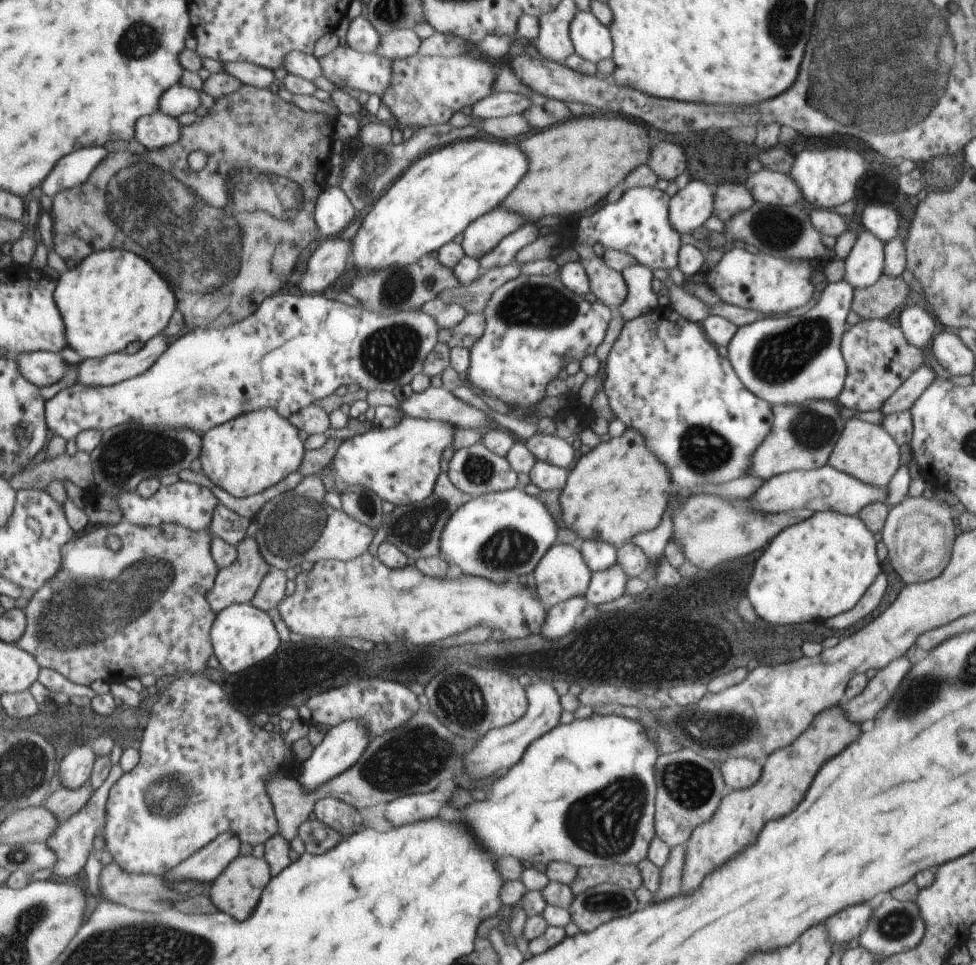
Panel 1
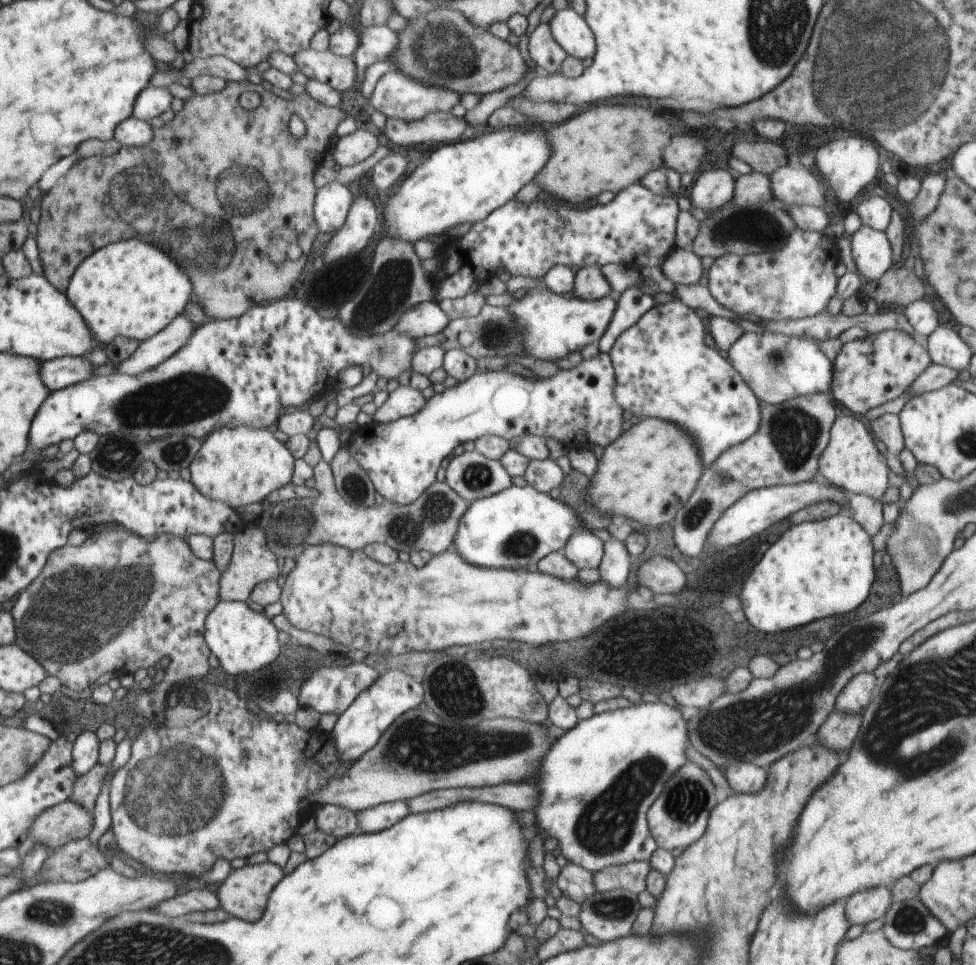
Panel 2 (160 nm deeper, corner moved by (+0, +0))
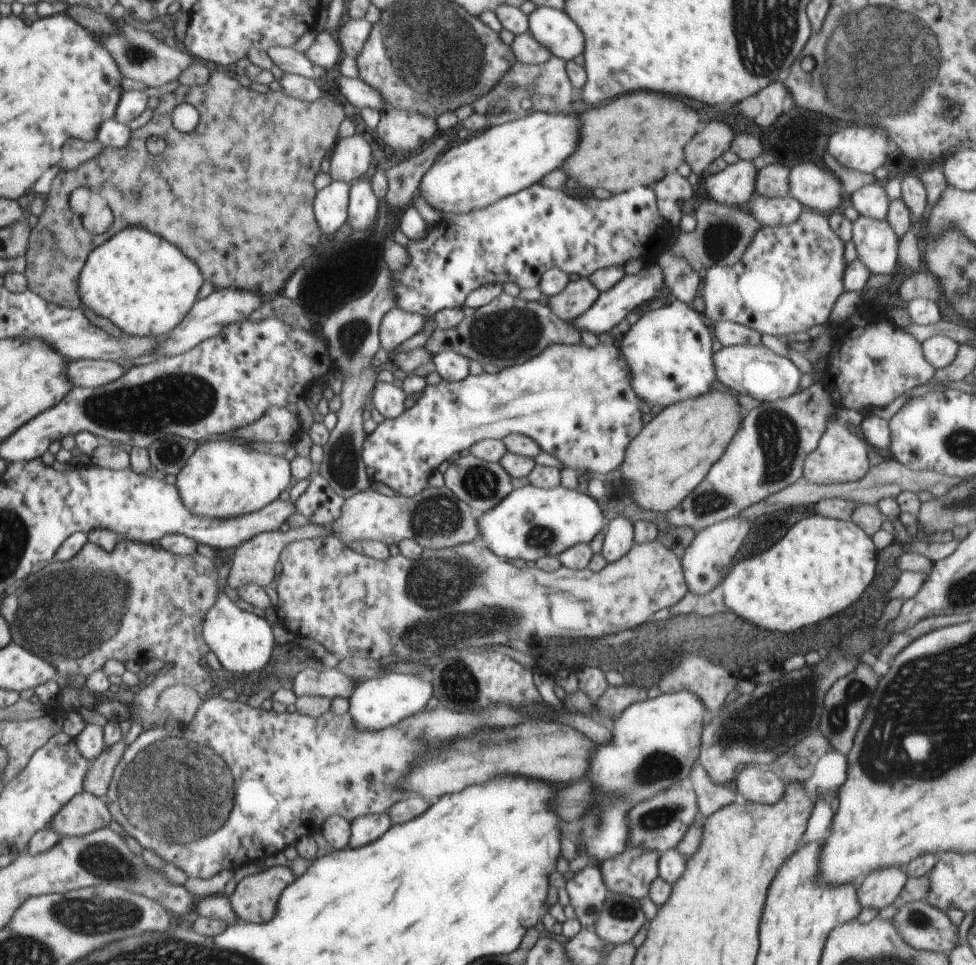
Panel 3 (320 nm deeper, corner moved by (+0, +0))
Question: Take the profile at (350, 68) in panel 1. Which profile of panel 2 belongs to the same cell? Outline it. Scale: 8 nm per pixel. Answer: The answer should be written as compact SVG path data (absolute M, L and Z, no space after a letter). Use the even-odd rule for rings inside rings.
M302 50L293 56L296 66L309 80L328 84L340 93L352 90L356 83L356 62L353 57L337 56L332 50Z

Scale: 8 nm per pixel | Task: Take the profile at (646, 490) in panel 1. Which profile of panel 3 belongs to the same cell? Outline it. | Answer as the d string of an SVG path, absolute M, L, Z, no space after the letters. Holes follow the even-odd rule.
M715 389L699 397L665 407L628 445L623 463L618 468L621 470L634 500L647 511L658 511L665 514L671 508L680 505L686 496L704 480L710 467L720 460L729 442L739 432L746 414L746 412L742 413L736 395Z

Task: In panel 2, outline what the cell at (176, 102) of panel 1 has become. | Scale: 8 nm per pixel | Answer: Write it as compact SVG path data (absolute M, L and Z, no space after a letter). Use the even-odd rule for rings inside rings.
M148 86L148 88L144 88L138 94L132 117L150 122L151 119L159 117L164 112L170 110L173 99L174 96L168 88Z

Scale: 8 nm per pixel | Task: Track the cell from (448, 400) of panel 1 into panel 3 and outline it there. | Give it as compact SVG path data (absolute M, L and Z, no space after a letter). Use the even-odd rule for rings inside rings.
M378 381L371 393L370 407L378 410L385 419L393 419L406 410L405 398L406 394L402 387L398 388L393 383Z

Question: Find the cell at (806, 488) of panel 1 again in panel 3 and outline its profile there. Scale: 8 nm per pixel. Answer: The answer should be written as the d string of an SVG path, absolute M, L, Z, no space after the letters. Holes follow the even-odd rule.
M734 517L726 519L713 525L704 527L695 533L695 537L685 548L681 560L684 571L685 584L688 590L696 596L704 596L710 590L714 590L716 586L722 582L730 569L730 562L734 562L734 556L740 548L740 544L746 538L746 532L749 531L752 521L742 520Z

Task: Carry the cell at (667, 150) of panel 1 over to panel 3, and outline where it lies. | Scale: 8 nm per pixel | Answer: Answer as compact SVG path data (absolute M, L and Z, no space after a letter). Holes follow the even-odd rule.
M714 120L702 132L698 132L694 140L684 148L686 162L702 178L708 166L729 150L735 138L732 128Z

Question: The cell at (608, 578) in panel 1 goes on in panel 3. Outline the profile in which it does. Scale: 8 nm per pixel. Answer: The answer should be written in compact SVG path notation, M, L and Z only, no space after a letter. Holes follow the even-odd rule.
M622 515L610 518L604 528L604 542L600 554L608 563L621 559L635 543L634 523Z

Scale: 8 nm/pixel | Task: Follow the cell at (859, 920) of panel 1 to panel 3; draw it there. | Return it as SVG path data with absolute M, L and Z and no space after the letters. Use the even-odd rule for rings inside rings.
M880 868L859 882L858 898L862 907L871 906L879 910L899 901L899 894L907 883L908 876L898 868Z

